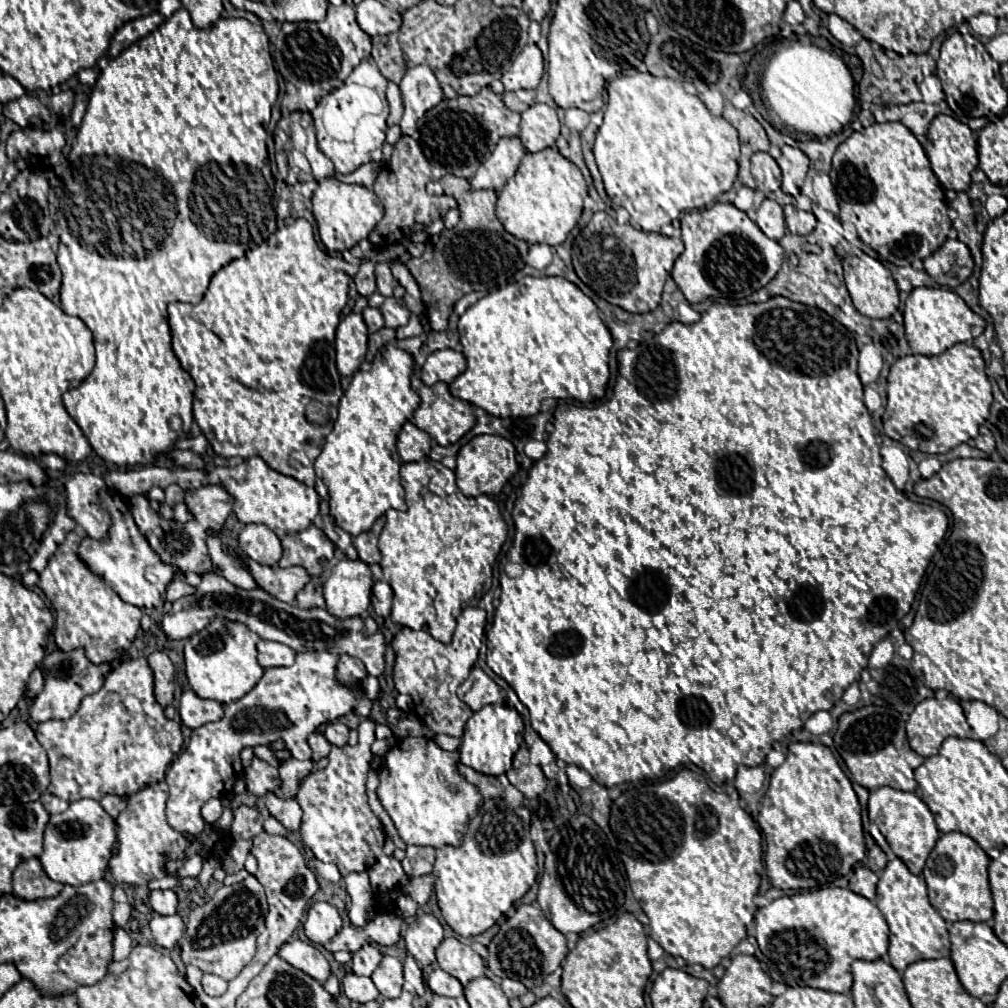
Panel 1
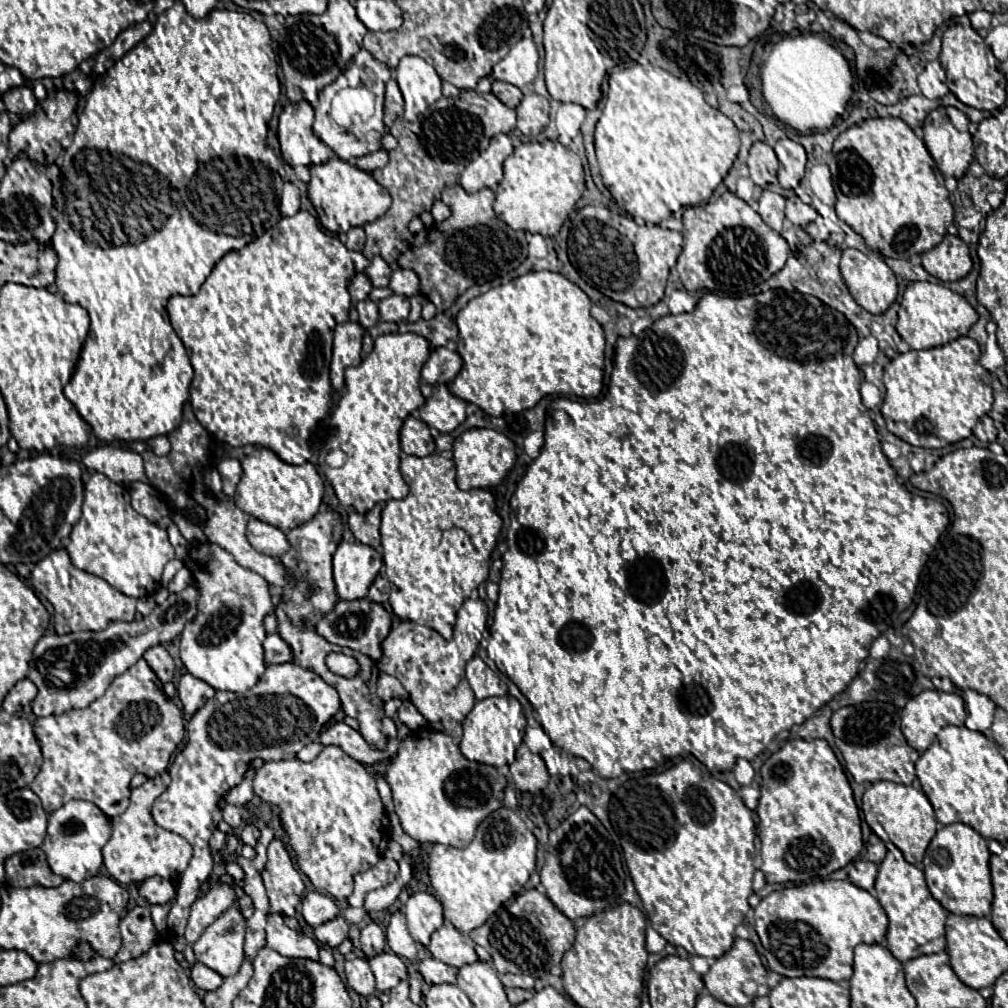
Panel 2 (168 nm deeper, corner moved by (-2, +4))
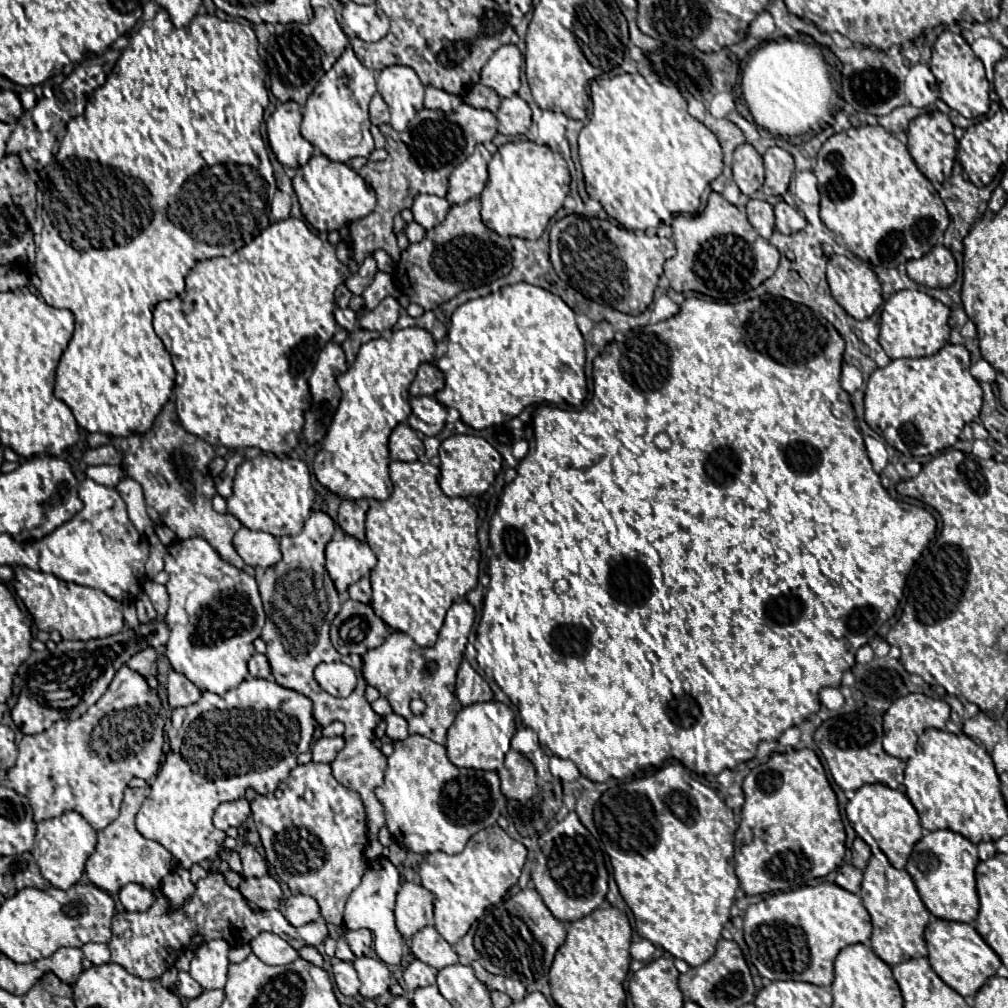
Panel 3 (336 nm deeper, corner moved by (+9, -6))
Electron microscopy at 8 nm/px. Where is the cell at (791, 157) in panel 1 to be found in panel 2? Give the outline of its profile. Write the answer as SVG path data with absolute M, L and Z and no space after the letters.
M779 139L775 143L775 153L779 160L779 183L785 189L795 189L805 176L805 149L791 139Z

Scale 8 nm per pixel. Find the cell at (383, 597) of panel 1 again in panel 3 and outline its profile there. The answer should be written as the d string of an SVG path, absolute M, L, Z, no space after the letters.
M360 579L358 583L354 583L354 585L348 589L348 595L350 595L350 599L354 599L354 601L370 603L370 601L372 601L370 581L368 581L368 579Z

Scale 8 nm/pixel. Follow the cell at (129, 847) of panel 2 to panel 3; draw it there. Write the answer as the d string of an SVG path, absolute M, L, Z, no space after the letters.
M148 785L142 789L126 789L120 815L106 829L98 833L96 853L86 863L86 875L96 887L108 893L118 893L128 883L138 883L138 885L144 885L148 891L158 893L162 877L166 877L176 867L172 853L164 849L160 843L144 839L134 825L134 817L148 795L150 795Z

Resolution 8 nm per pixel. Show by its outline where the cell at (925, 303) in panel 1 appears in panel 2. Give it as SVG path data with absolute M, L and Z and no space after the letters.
M909 283L901 307L899 307L899 321L897 333L911 349L931 349L945 345L961 335L967 335L971 325L979 319L977 311L965 301L965 297L953 293L943 283Z

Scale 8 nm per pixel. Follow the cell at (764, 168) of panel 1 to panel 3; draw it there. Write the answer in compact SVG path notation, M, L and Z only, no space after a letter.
M744 143L742 147L738 147L734 151L732 171L734 171L736 185L740 187L740 191L744 195L752 197L756 191L762 189L762 185L764 185L764 163L752 145Z

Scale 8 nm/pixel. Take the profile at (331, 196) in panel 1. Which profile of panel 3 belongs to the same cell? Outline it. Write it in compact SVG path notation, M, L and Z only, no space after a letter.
M316 153L304 167L298 167L292 183L306 221L318 233L340 231L342 227L358 219L364 219L376 207L374 189L354 169L350 169L344 163L334 163L326 159L322 153Z

